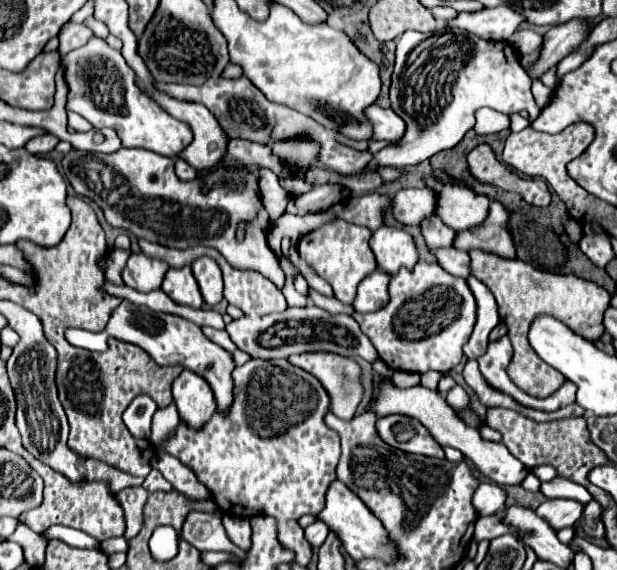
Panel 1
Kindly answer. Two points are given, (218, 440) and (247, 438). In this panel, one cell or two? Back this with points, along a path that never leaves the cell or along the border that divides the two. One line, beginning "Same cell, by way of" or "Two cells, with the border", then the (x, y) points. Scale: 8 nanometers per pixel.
Same cell, by way of (218, 439)

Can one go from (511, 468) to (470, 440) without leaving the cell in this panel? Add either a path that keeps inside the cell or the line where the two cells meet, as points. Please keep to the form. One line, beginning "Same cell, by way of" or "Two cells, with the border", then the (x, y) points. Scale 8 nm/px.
Same cell, by way of (504, 466)

